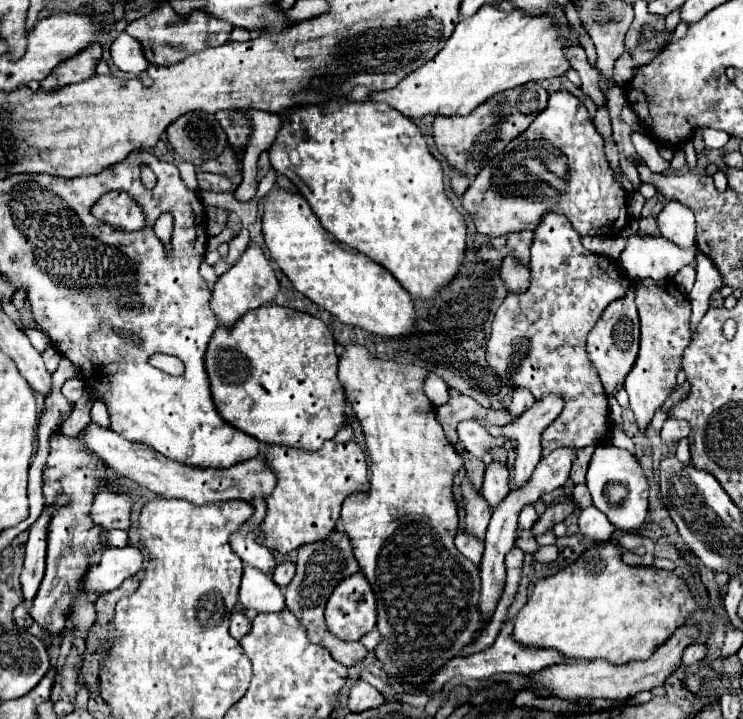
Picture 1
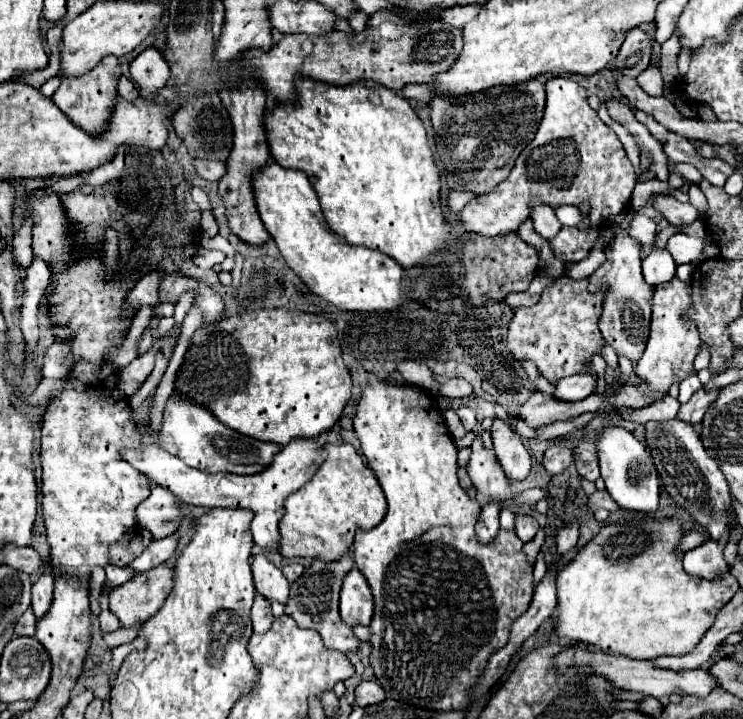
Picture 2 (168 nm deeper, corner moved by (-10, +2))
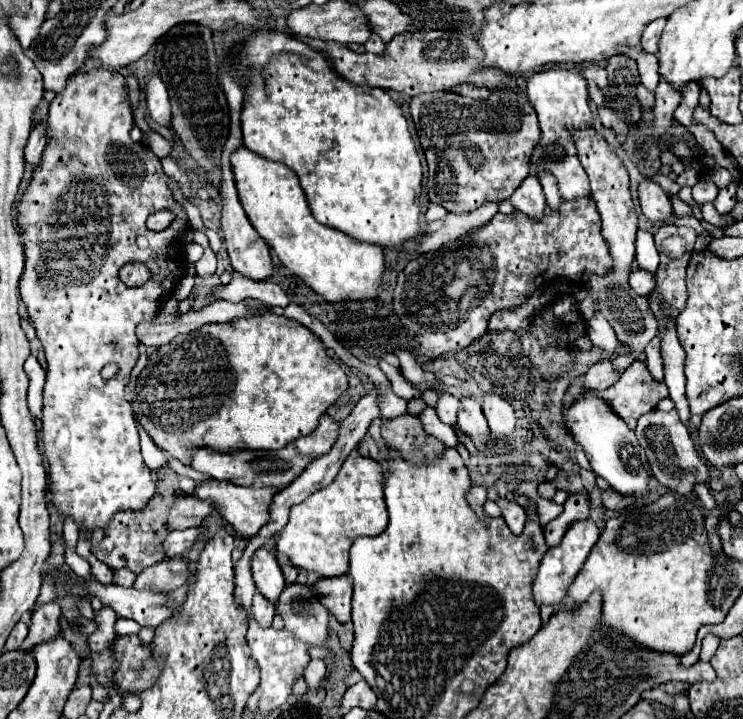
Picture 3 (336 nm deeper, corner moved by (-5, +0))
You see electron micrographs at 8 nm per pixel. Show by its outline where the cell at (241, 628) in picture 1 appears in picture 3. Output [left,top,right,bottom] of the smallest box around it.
[251,593,275,629]

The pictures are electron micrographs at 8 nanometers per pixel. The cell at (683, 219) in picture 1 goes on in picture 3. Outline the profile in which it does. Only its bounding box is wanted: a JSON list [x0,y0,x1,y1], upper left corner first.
[639,179,673,221]

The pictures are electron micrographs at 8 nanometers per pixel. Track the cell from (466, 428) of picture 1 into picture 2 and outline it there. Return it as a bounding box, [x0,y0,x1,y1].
[456,407,478,431]

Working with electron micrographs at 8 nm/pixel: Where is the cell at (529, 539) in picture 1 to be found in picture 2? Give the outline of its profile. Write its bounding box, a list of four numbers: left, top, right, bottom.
[514,513,540,543]

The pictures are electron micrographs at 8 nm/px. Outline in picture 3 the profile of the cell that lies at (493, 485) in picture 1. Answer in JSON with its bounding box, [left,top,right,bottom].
[483,395,515,439]

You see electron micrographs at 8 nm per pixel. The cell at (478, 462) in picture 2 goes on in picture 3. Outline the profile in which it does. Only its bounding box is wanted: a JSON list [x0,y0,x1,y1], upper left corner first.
[459,399,489,451]

